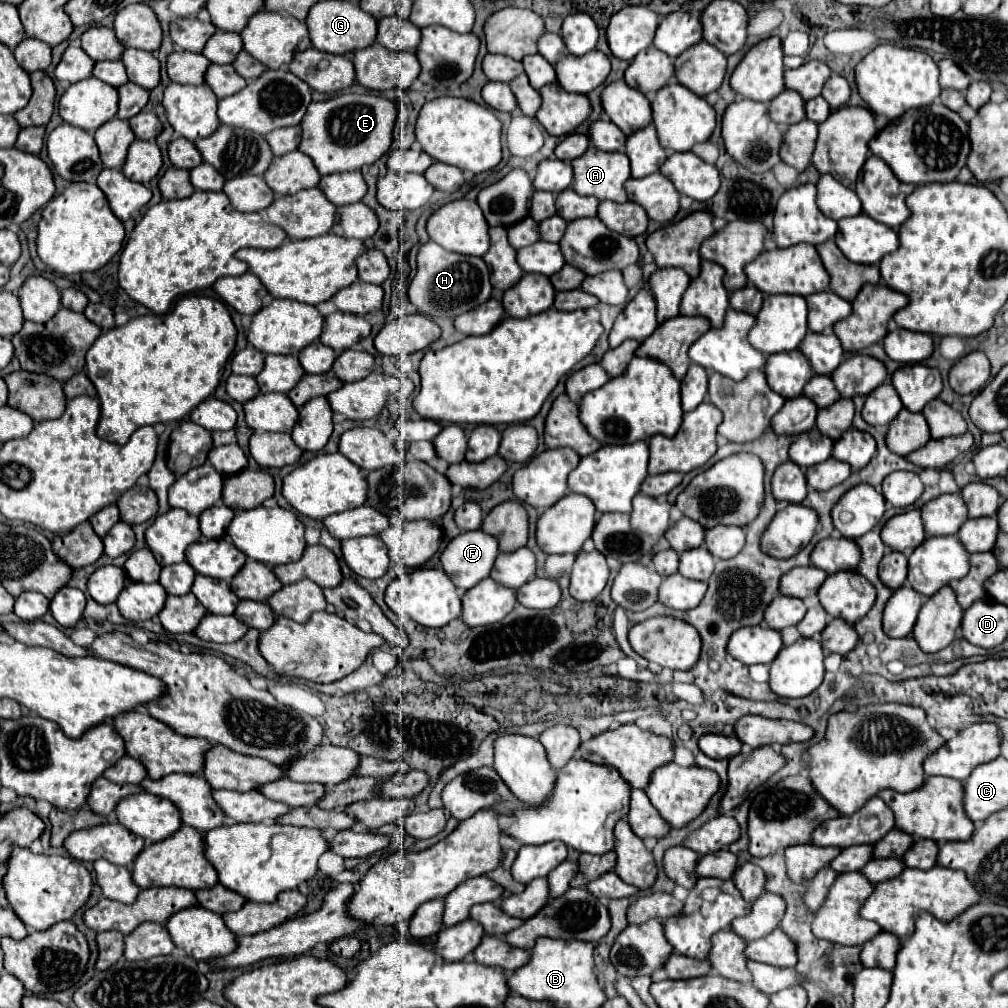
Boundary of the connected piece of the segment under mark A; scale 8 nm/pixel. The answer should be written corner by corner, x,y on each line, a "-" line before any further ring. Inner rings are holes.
590,146
584,156
572,160
572,168
572,188
578,194
612,202
628,200
624,182
630,178
630,160
624,152
602,152

